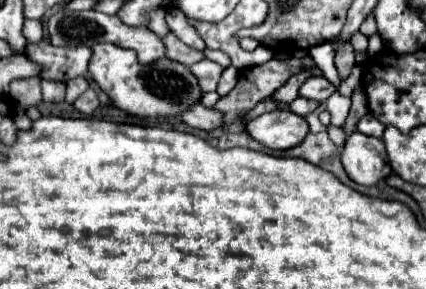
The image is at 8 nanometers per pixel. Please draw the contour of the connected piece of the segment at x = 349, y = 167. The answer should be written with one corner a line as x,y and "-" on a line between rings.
353,132
347,138
341,162
351,180
363,186
375,186
393,172
383,140
365,136
361,132

